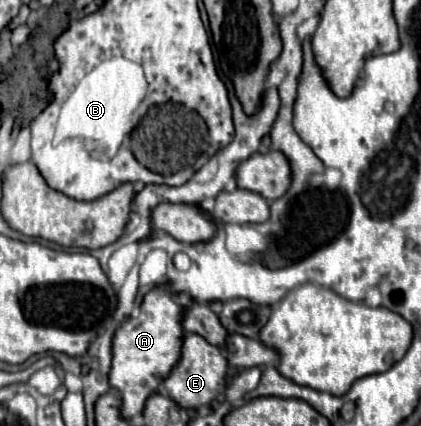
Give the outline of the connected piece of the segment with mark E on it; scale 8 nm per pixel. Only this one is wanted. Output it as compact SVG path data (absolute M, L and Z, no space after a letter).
M195 333L185 335L181 353L183 353L181 361L171 371L171 375L163 381L163 385L167 389L165 391L167 397L171 397L183 409L199 409L203 405L211 405L217 399L217 395L221 395L225 391L225 383L227 383L227 357L225 357L225 353Z

